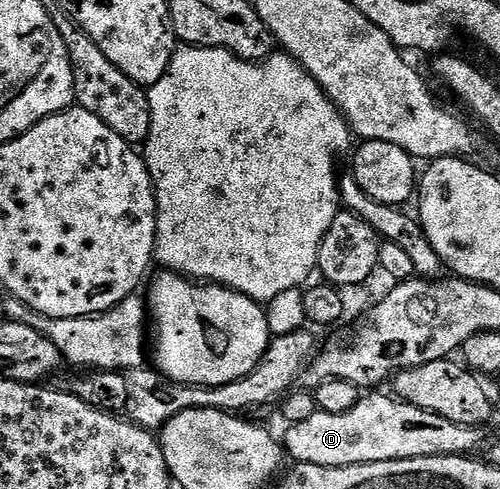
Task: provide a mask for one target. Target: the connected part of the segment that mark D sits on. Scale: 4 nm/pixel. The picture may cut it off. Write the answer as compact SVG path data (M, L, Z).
M381 391L374 397L362 396L357 406L346 413L323 413L316 411L309 419L297 424L290 424L283 437L283 449L294 457L294 462L315 467L351 467L363 463L379 463L380 461L398 461L399 459L415 459L416 457L439 457L442 455L461 455L473 445L474 430L453 424L431 411L411 405L408 401L384 397Z

